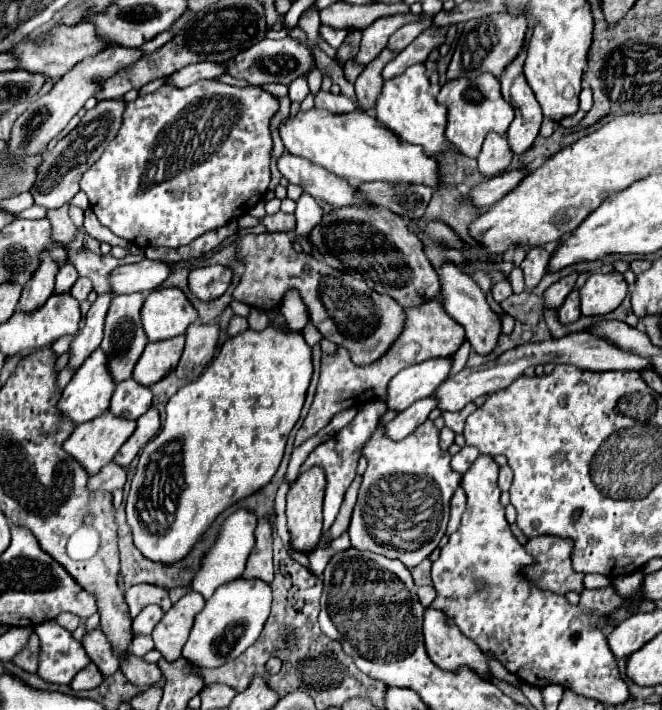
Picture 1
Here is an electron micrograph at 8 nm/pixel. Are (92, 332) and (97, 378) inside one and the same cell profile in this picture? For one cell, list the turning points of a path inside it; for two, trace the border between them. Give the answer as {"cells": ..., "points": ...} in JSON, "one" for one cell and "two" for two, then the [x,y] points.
{"cells":"two","points":[[74,372],[78,371],[78,368],[82,366],[86,358],[92,355],[94,350],[99,349]]}

